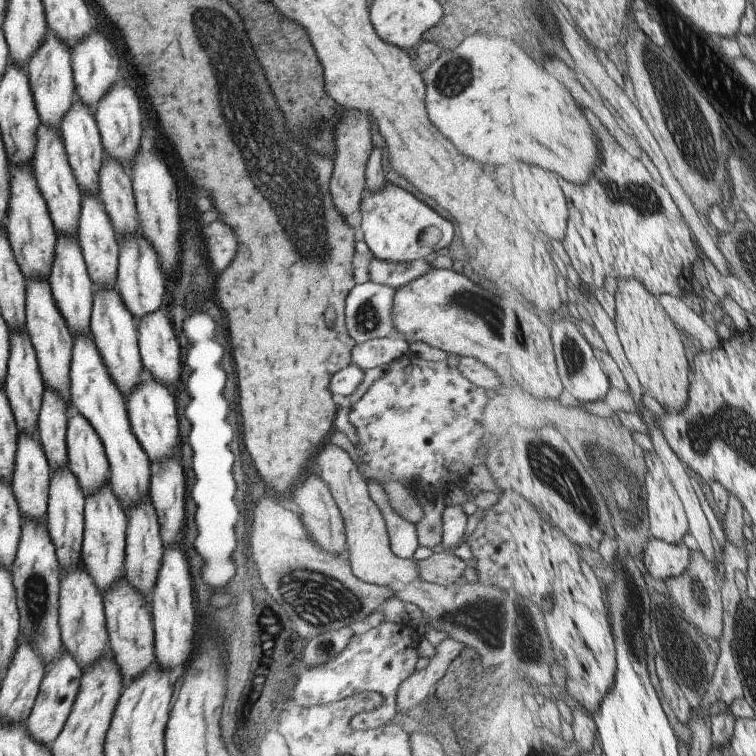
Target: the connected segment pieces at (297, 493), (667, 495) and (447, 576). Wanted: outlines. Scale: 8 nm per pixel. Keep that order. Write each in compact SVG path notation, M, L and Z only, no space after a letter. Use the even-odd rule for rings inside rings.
M318 472L316 474L310 473L308 480L302 482L298 488L294 486L292 488L291 497L294 498L298 510L297 515L304 528L308 530L310 534L310 540L316 542L324 552L328 554L334 554L334 556L346 556L347 546L346 543L346 527L344 526L344 520L342 520L342 514L330 494L328 485L321 479ZM300 508L300 514L299 514Z
M656 451L646 452L646 466L648 466L648 472L646 472L646 488L648 490L648 515L650 518L650 532L651 537L664 540L669 544L682 544L684 542L684 536L690 533L689 512L686 510L684 499L680 496L680 491L677 488L677 484L670 476L668 468L662 457Z
M446 550L419 560L416 566L418 566L419 578L424 582L452 586L453 582L458 582L464 577L464 572L470 564Z

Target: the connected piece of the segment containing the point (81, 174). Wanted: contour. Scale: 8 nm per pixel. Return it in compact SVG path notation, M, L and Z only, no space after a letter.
M75 96L70 110L66 112L66 118L62 118L58 128L60 128L64 150L66 150L68 157L68 164L70 164L72 172L74 172L74 178L76 178L76 184L78 184L81 194L88 192L88 194L100 196L100 186L98 186L100 174L98 172L102 170L105 152L103 151L94 113L90 112L88 106L84 106Z

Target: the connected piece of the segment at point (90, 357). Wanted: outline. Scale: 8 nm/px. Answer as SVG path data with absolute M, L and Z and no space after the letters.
M82 332L73 338L72 360L70 360L70 397L75 412L90 422L96 434L101 438L109 462L109 485L118 496L120 506L127 513L134 504L142 502L150 492L151 462L142 450L138 438L132 434L128 418L127 401L122 392L110 378L110 372L98 347L94 344L92 333Z

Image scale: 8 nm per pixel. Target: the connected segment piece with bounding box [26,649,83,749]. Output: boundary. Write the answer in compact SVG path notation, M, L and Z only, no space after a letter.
M66 649L46 669L36 702L31 710L31 716L26 723L26 730L30 732L30 736L34 740L38 740L40 744L44 744L46 748L51 748L54 740L58 738L58 734L62 732L70 712L72 712L82 675L82 670L80 670L76 658Z

